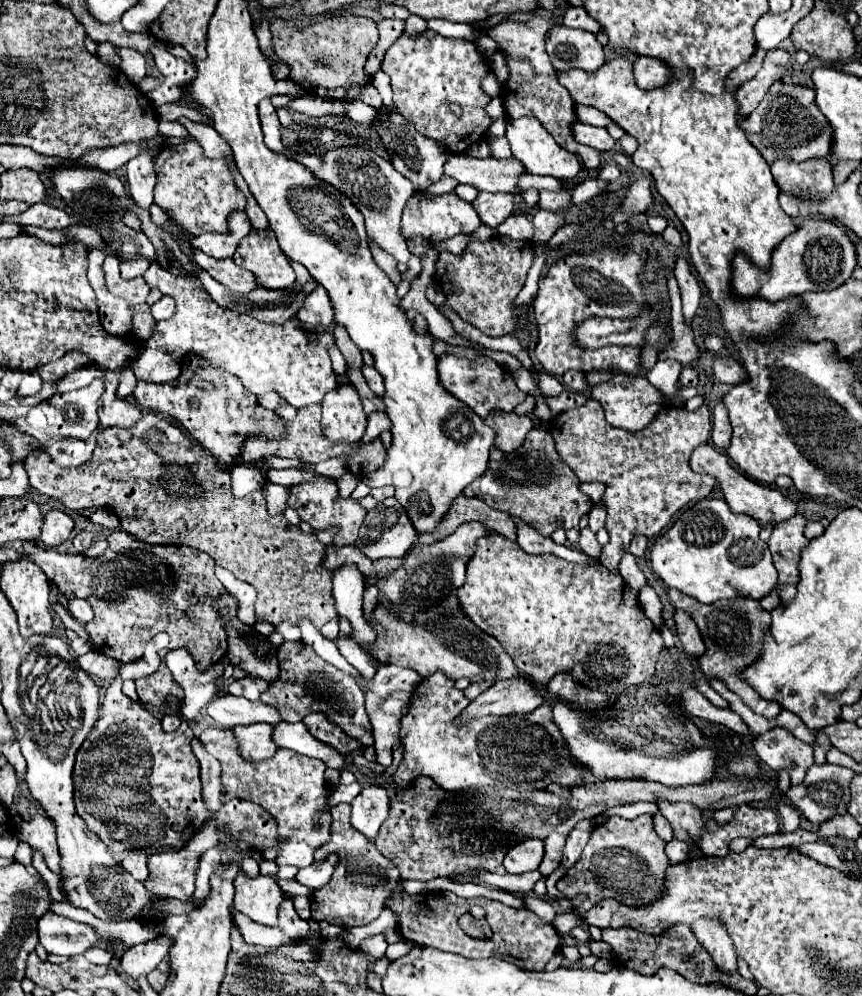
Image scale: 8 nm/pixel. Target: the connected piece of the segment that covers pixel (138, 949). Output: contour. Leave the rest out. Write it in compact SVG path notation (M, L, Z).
M159 935L147 943L135 945L121 957L121 969L133 979L149 975L167 957L171 945L173 941L167 935Z

